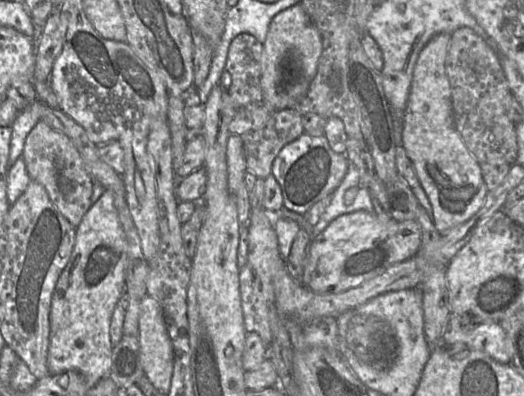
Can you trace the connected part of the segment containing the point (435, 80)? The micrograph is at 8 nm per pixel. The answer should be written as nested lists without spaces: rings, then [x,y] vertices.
[[[435,35],[422,49],[413,78],[402,130],[402,147],[412,161],[432,207],[432,221],[442,234],[468,221],[483,205],[488,189],[481,165],[467,149],[455,127],[452,94],[445,70],[450,35]]]

